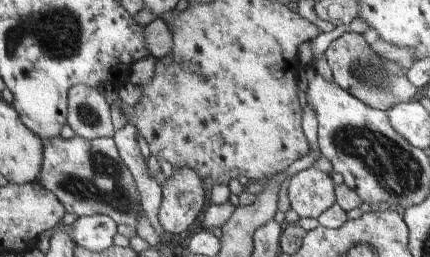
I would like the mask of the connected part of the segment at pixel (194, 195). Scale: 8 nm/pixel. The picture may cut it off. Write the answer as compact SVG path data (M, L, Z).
M190 167L174 170L173 176L162 186L163 201L160 207L159 219L167 236L185 234L197 222L199 214L205 208L205 188L199 174Z

